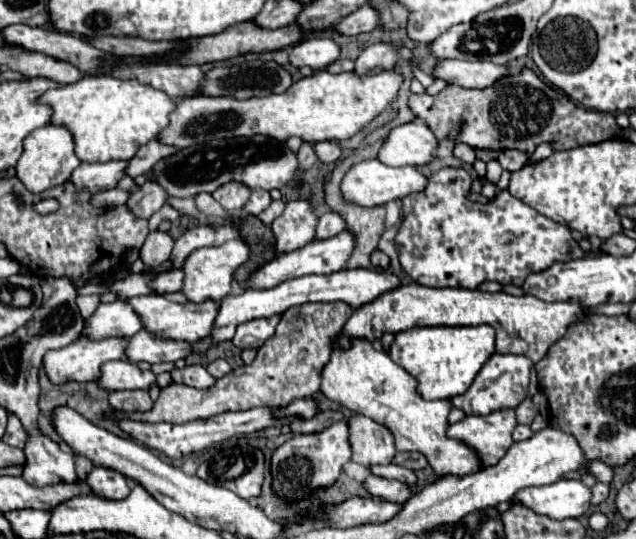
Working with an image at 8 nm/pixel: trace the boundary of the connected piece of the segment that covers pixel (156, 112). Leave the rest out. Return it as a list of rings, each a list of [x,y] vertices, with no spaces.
[[[88,75],[72,85],[50,89],[40,97],[40,103],[52,107],[52,125],[68,125],[68,129],[72,129],[72,135],[76,137],[76,155],[80,157],[80,161],[132,159],[142,145],[156,139],[162,133],[162,129],[168,127],[168,117],[176,109],[174,99],[170,99],[164,91],[158,91],[150,85],[142,85],[136,79],[116,79],[110,75]]]

